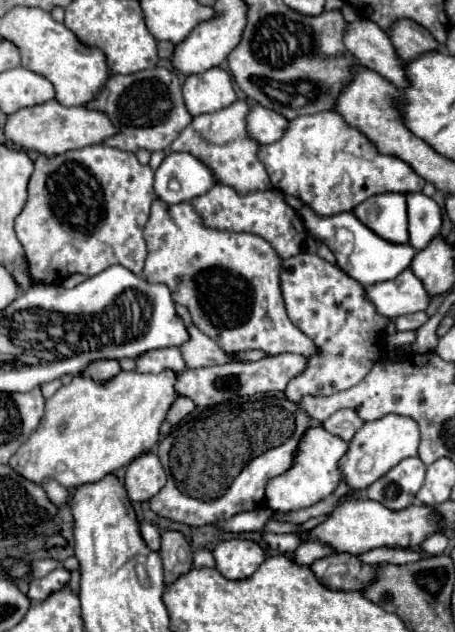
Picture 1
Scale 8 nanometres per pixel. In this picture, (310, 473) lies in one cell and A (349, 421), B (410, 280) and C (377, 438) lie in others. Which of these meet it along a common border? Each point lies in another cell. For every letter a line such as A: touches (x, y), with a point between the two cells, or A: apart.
A: touches (333, 434)
B: apart
C: touches (340, 459)

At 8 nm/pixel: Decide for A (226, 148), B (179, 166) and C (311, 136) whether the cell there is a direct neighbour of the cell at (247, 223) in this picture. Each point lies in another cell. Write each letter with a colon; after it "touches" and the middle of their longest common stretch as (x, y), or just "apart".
A: touches (240, 191)
B: touches (204, 193)
C: touches (277, 190)

